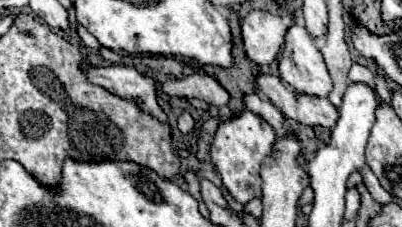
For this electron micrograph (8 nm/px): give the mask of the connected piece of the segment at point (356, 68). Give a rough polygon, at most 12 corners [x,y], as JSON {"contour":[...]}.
{"contour":[[353,64],[351,82],[373,84],[373,72],[361,64]]}

